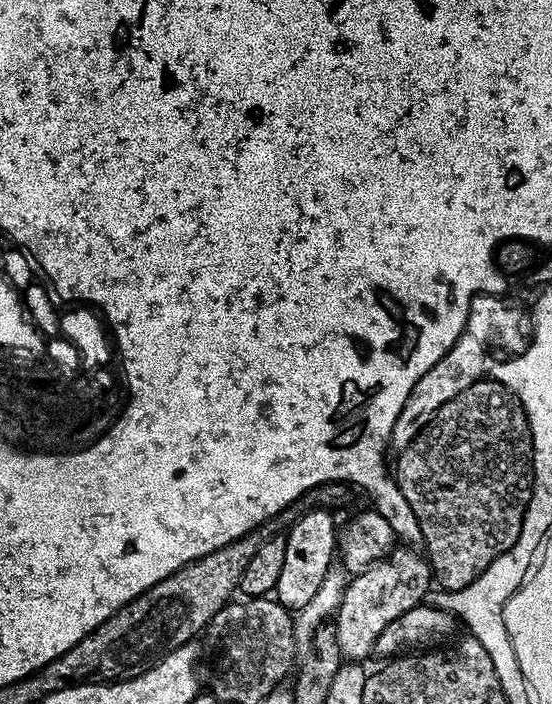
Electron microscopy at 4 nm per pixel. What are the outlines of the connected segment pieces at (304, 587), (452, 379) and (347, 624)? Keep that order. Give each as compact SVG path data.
M313 508L297 515L292 528L286 532L286 559L282 561L282 574L278 574L274 598L280 605L289 610L299 610L318 594L322 578L334 564L338 552L338 524L332 521L333 513L322 508Z
M474 333L460 334L454 342L454 346L450 346L450 350L444 353L444 357L438 362L434 362L434 366L430 366L430 370L426 370L426 374L422 374L422 378L418 378L418 382L414 386L414 390L410 390L402 410L398 410L398 418L392 427L390 444L393 449L399 450L405 448L410 442L414 442L416 435L430 423L442 405L450 402L450 398L454 398L454 394L462 394L462 390L466 390L466 386L470 386L475 380L481 379L485 375L483 342L485 341Z
M393 547L383 560L375 562L365 572L355 573L347 581L344 597L334 613L336 637L340 655L348 662L364 662L372 656L378 634L406 610L415 608L425 599L428 587L433 587L432 566L423 555L408 548Z

